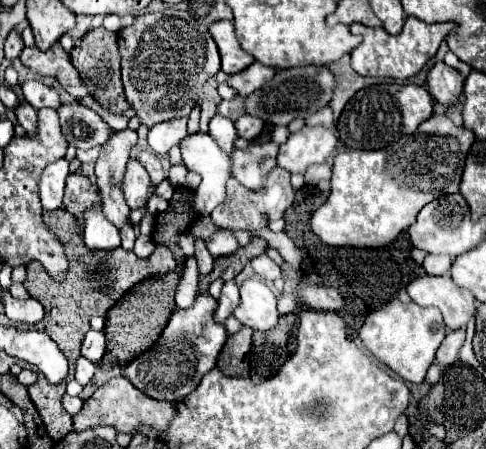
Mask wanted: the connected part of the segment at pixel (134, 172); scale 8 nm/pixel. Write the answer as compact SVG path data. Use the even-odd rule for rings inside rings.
M128 160L126 174L120 182L120 188L124 192L124 198L126 198L126 204L130 210L146 206L148 186L150 186L148 172L140 164L136 164L136 160Z

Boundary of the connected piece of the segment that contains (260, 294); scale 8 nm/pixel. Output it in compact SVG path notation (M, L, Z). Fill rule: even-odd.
M246 278L240 284L240 306L234 310L236 320L252 330L272 330L278 322L276 296L270 286L256 278Z

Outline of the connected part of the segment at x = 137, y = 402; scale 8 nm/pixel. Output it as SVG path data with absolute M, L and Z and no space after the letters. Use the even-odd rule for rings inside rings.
M116 376L110 382L102 384L82 406L82 410L72 416L72 430L82 432L88 428L96 428L96 426L112 426L118 432L136 432L140 428L140 424L148 424L156 430L166 430L168 422L176 416L176 406L172 402L160 402L154 398L148 398L146 394L142 394L138 388L134 388L130 384L130 380L126 376Z

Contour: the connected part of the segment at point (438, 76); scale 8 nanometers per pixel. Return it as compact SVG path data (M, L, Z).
M436 62L428 72L426 88L428 88L430 96L444 106L450 106L460 98L462 86L464 86L462 74L454 68L446 66L444 62Z

